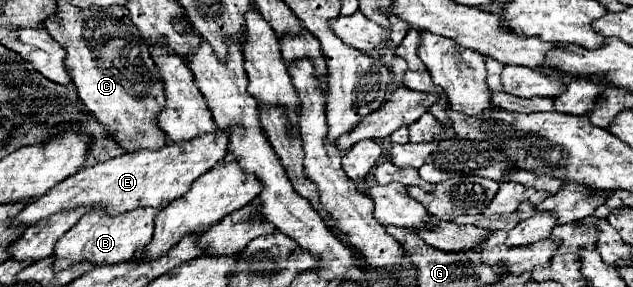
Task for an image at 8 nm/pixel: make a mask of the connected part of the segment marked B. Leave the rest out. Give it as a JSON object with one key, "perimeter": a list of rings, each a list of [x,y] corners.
{"perimeter":[[[94,207],[86,213],[58,243],[54,249],[54,271],[62,271],[72,267],[74,263],[94,263],[94,265],[116,265],[134,259],[152,239],[154,233],[154,217],[160,209],[138,207],[134,211],[126,211],[120,215],[108,215],[104,209]]]}

